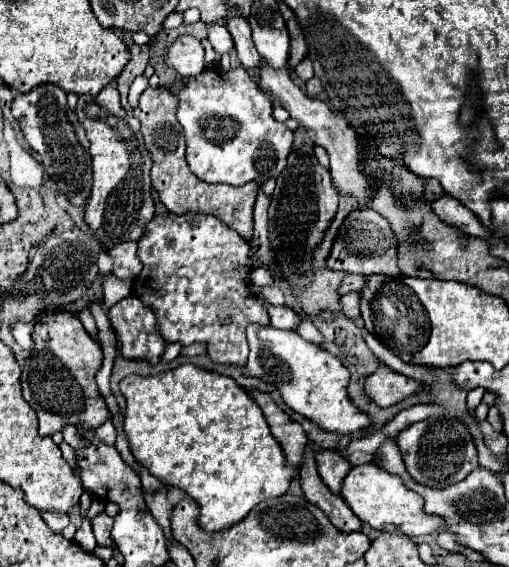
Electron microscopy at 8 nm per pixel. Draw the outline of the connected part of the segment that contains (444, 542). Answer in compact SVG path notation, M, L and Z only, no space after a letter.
M441 532L437 538L437 544L445 551L457 551L464 548L455 541L455 536L448 532Z

